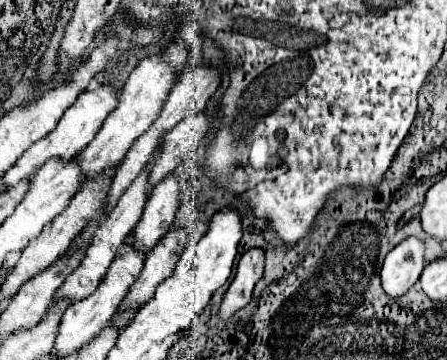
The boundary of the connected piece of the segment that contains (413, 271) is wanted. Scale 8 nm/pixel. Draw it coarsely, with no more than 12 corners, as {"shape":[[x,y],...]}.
{"shape":[[402,240],[382,264],[382,288],[404,296],[424,270],[424,244]]}

